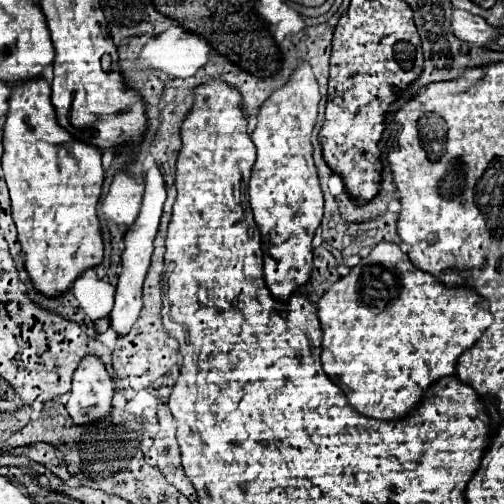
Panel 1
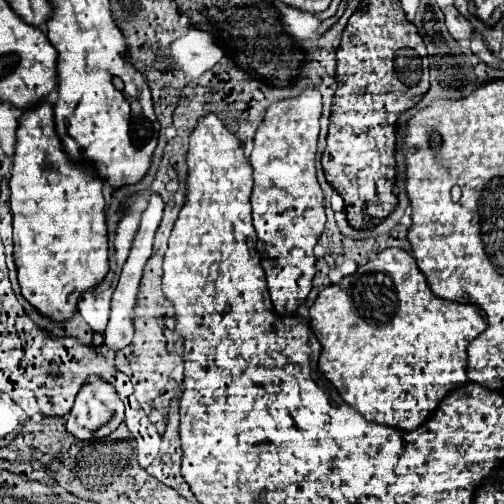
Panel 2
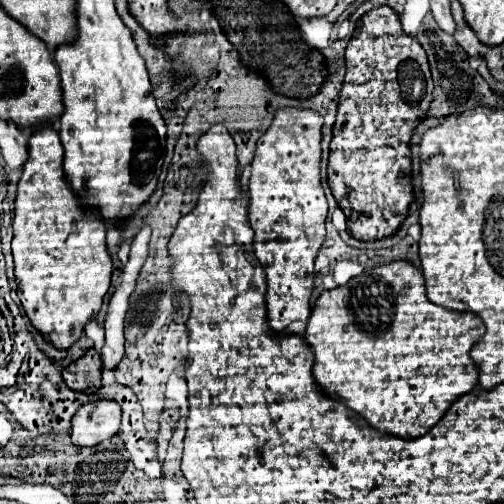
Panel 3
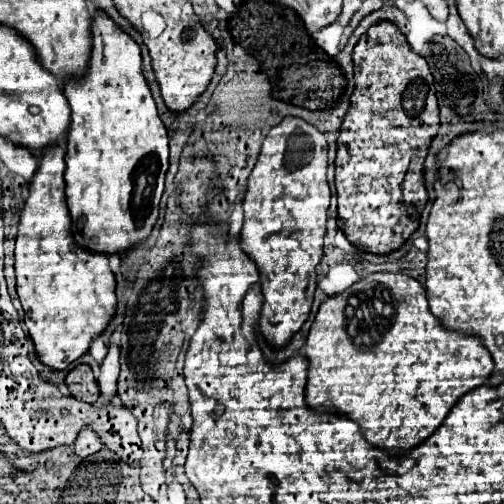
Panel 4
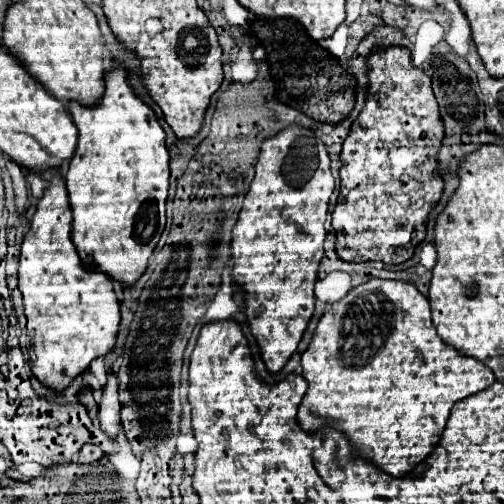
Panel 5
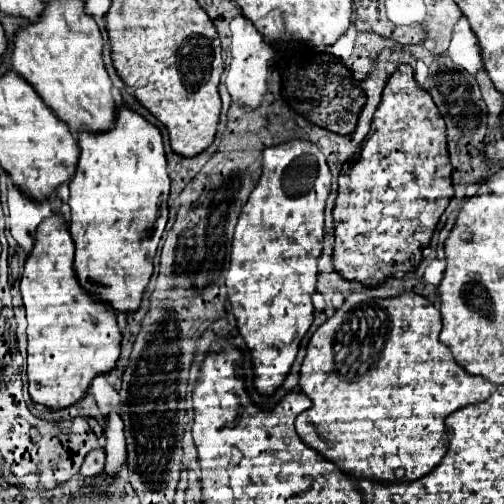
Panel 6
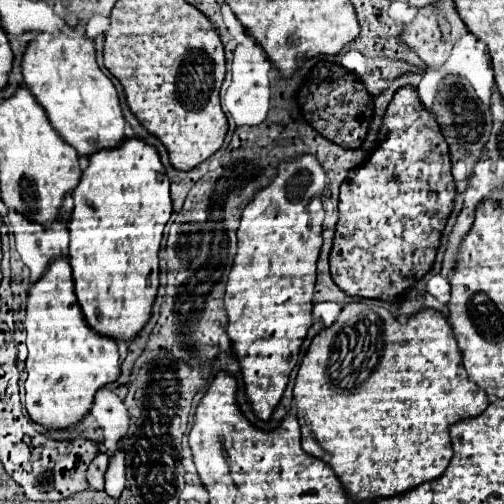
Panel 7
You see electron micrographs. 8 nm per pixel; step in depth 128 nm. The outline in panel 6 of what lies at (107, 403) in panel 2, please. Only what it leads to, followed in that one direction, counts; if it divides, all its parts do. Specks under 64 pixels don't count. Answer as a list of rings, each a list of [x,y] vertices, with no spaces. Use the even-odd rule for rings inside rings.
[[[92,450],[92,452],[88,452],[86,458],[84,458],[84,462],[82,462],[80,474],[82,476],[98,476],[98,474],[102,474],[104,460],[106,460],[104,450]]]

